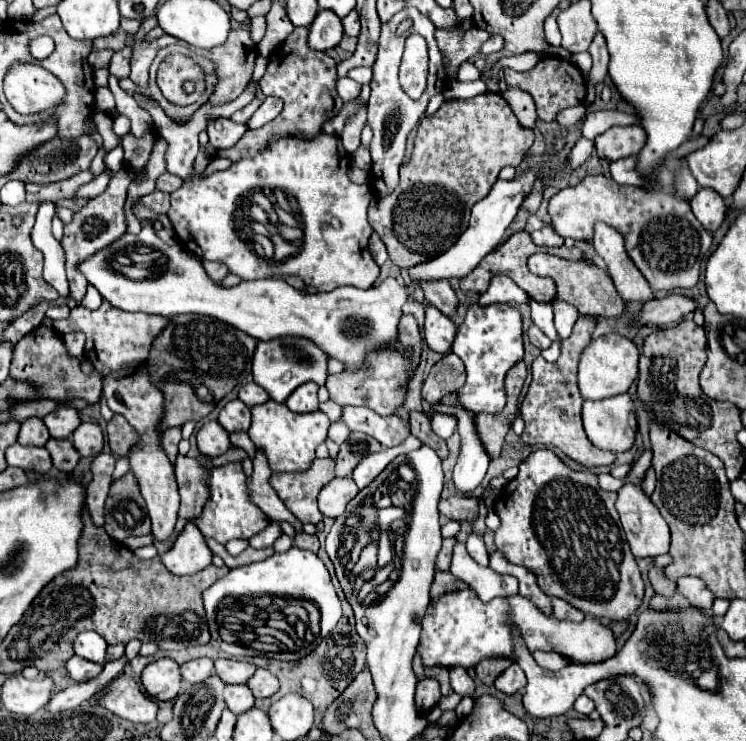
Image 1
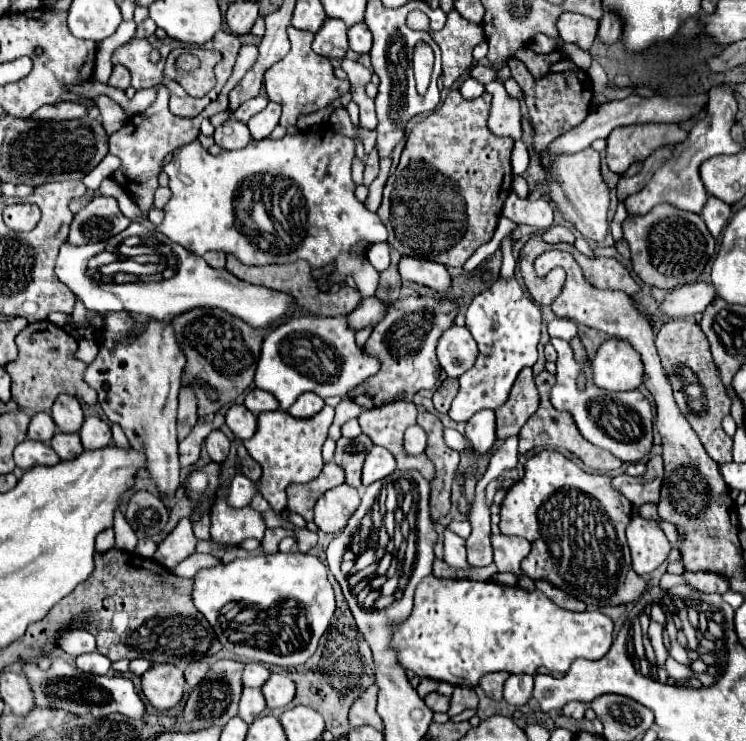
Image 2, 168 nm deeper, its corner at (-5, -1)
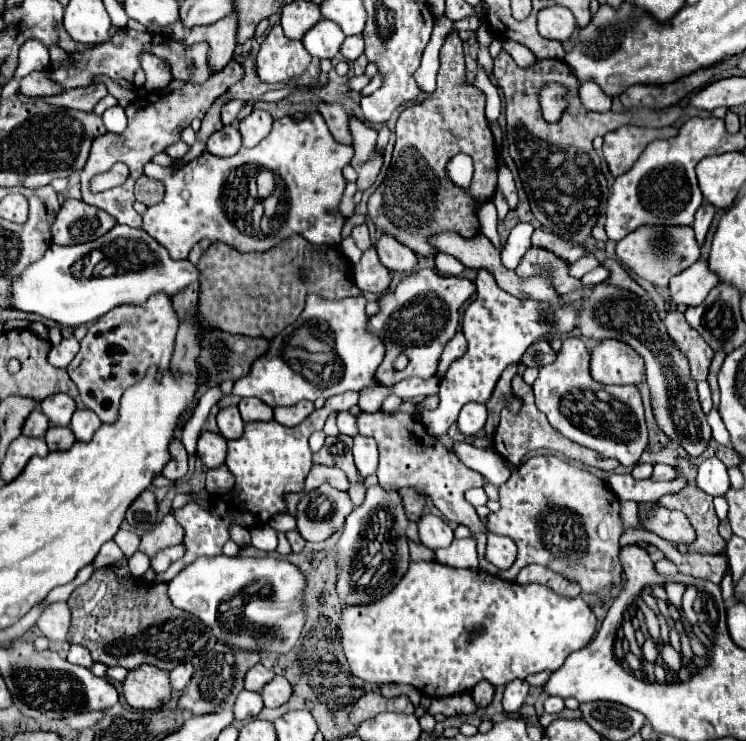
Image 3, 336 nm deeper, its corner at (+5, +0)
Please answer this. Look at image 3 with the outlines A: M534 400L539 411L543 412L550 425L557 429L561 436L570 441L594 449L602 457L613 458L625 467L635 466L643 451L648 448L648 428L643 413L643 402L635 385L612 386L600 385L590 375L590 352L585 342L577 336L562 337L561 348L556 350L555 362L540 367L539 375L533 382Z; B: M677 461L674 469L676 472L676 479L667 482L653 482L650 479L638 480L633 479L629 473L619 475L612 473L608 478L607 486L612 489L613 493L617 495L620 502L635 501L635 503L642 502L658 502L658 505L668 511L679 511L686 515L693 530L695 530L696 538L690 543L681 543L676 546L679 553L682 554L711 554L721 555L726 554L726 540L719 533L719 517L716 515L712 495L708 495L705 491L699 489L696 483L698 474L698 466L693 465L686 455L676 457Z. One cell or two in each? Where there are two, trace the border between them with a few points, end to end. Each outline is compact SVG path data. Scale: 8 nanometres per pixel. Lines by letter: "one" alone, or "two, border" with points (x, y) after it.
A: one
B: two, border (676, 478), (682, 477), (685, 483), (680, 489), (665, 493), (658, 502)

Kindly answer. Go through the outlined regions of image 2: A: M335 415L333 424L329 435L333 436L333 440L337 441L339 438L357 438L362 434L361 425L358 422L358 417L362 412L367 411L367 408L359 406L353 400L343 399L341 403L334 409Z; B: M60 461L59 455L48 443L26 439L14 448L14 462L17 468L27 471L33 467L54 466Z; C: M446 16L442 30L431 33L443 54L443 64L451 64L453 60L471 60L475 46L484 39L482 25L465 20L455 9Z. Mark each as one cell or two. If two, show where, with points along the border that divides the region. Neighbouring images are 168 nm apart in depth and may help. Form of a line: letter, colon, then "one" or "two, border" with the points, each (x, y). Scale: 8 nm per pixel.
A: two, border (357, 418), (352, 417), (342, 425), (342, 436)
B: one
C: one

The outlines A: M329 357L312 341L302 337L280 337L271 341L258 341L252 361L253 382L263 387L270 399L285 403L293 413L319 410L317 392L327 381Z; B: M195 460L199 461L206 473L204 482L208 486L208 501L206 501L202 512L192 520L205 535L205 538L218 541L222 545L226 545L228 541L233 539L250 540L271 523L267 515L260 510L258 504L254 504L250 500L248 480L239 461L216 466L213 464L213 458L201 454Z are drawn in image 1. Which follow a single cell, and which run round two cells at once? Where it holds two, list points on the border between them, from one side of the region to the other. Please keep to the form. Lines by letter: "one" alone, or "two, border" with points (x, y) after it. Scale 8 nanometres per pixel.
A: two, border (319, 385), (311, 380), (307, 380), (300, 384), (285, 399), (285, 402)
B: one

